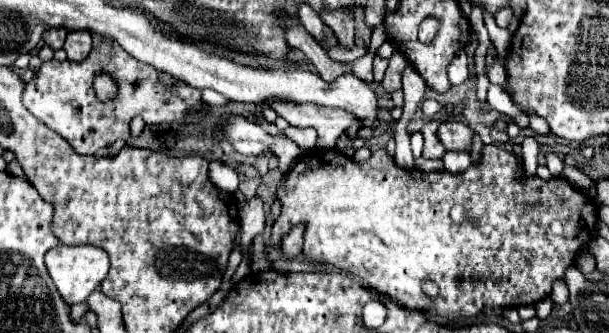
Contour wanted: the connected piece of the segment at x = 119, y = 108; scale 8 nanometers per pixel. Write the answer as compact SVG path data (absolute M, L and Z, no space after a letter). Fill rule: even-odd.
M97 42L91 54L83 62L59 62L49 60L41 66L33 80L27 82L23 92L25 108L45 122L51 130L59 132L75 152L79 154L97 154L107 144L123 138L129 140L129 122L135 116L141 116L147 124L165 124L165 122L185 122L185 114L199 110L201 92L197 88L187 86L185 82L177 82L173 90L165 90L157 80L157 70L133 60L123 48L115 42ZM99 70L107 70L117 86L119 94L111 102L99 102L91 88L93 74Z

